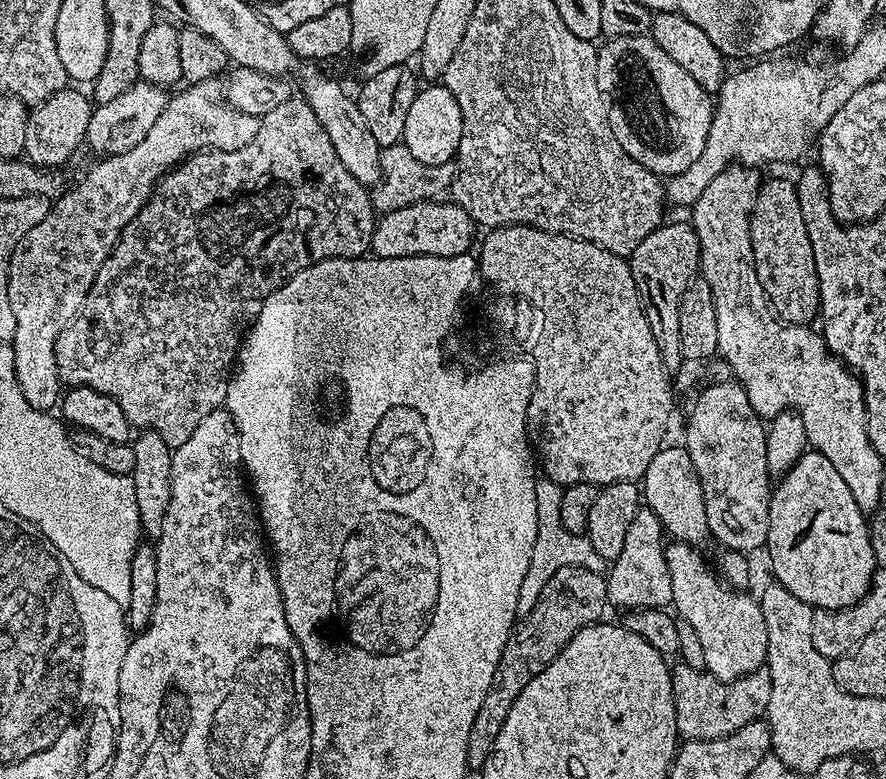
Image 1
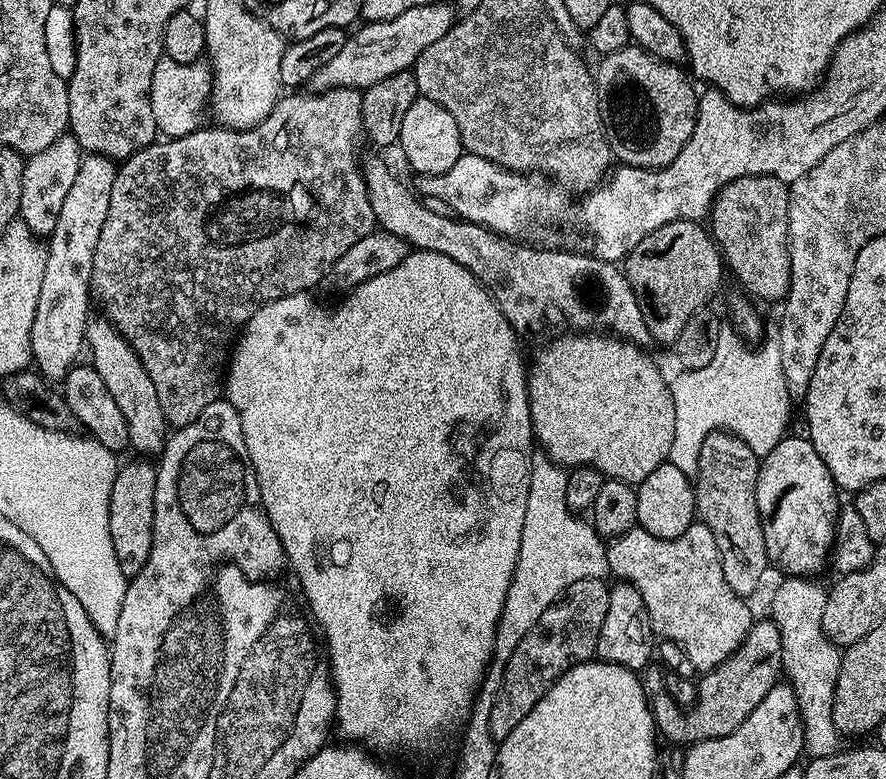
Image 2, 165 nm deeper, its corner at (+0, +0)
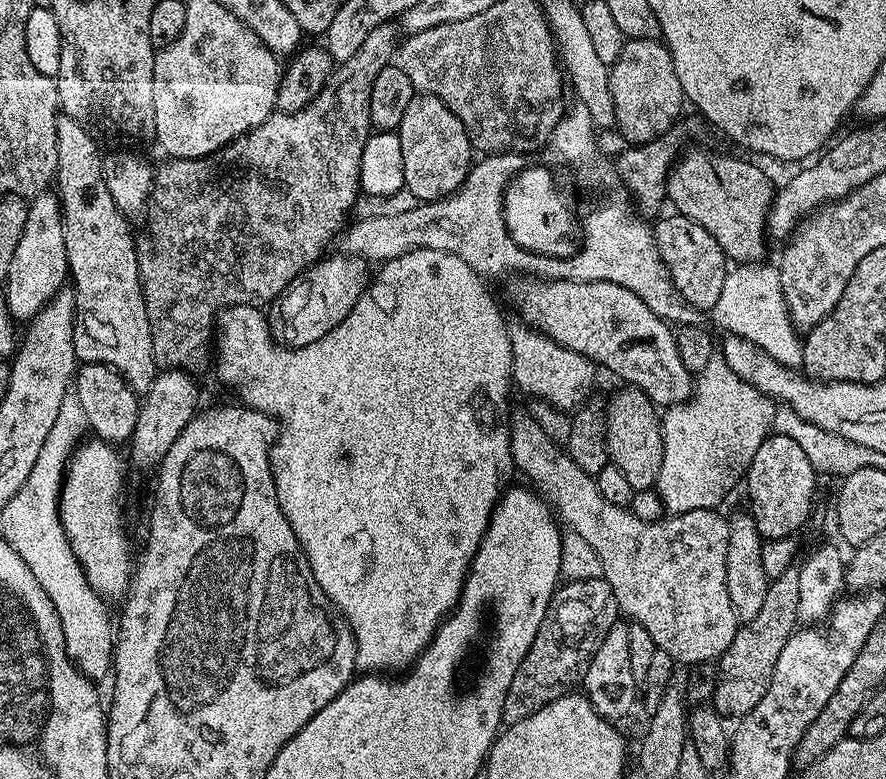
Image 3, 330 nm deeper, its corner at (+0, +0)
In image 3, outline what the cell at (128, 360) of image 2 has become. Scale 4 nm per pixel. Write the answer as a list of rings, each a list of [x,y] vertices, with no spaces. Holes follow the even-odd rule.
[[[63,114],[56,117],[56,137],[58,166],[54,177],[54,192],[60,198],[70,288],[76,295],[76,359],[85,364],[110,366],[137,394],[146,393],[150,386],[154,386],[158,365],[154,358],[154,342],[150,338],[150,318],[146,314],[146,302],[140,285],[138,240],[132,237],[132,232],[128,229],[129,217],[118,210],[110,190],[106,190],[101,145],[96,137],[78,126],[74,118]]]

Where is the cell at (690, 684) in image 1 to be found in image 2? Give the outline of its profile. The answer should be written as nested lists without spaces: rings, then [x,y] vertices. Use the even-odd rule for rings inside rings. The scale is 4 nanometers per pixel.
[[[770,618],[755,621],[746,638],[717,668],[705,672],[698,680],[696,703],[687,710],[679,704],[671,691],[664,689],[664,680],[660,677],[661,669],[649,666],[643,669],[642,679],[644,693],[648,695],[648,703],[652,706],[652,717],[656,723],[656,731],[672,744],[691,746],[699,740],[722,738],[730,734],[730,730],[738,730],[746,718],[770,694],[770,690],[782,676],[782,634],[778,634],[778,626]]]

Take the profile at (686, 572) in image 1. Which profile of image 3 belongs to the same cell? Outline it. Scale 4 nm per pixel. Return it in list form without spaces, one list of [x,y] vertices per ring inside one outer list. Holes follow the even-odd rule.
[[[527,411],[511,413],[508,433],[513,465],[517,469],[520,467],[533,480],[531,483],[538,489],[539,495],[548,501],[555,515],[565,525],[568,523],[567,527],[576,532],[578,538],[586,538],[586,546],[598,554],[598,562],[602,562],[604,571],[602,578],[610,590],[614,590],[621,613],[625,617],[628,615],[629,621],[646,626],[656,647],[666,650],[677,665],[699,666],[719,661],[730,642],[734,642],[738,627],[730,606],[730,594],[726,594],[726,546],[730,542],[728,520],[720,517],[719,511],[707,508],[677,512],[656,521],[642,521],[628,508],[606,502],[595,479],[587,476],[569,458],[567,451],[544,433]]]

